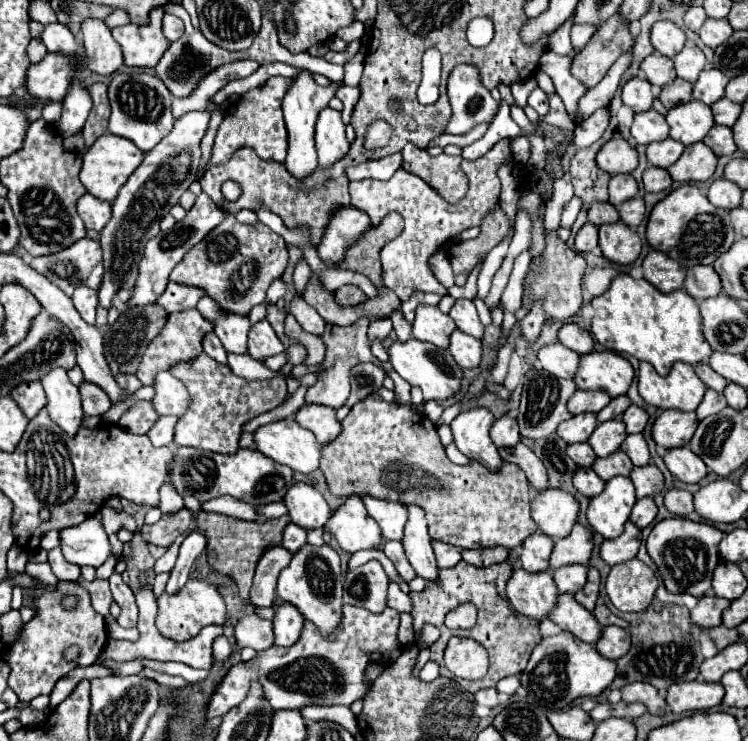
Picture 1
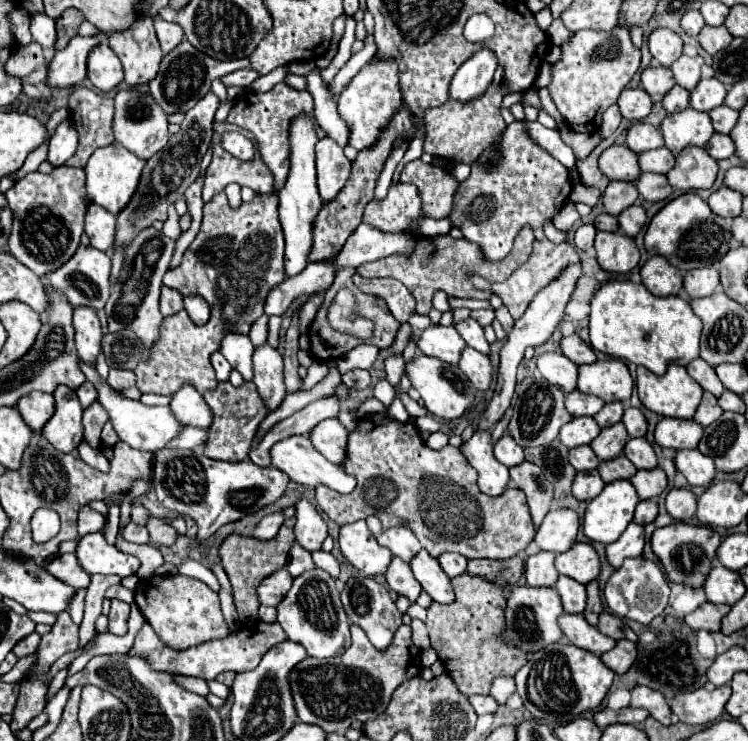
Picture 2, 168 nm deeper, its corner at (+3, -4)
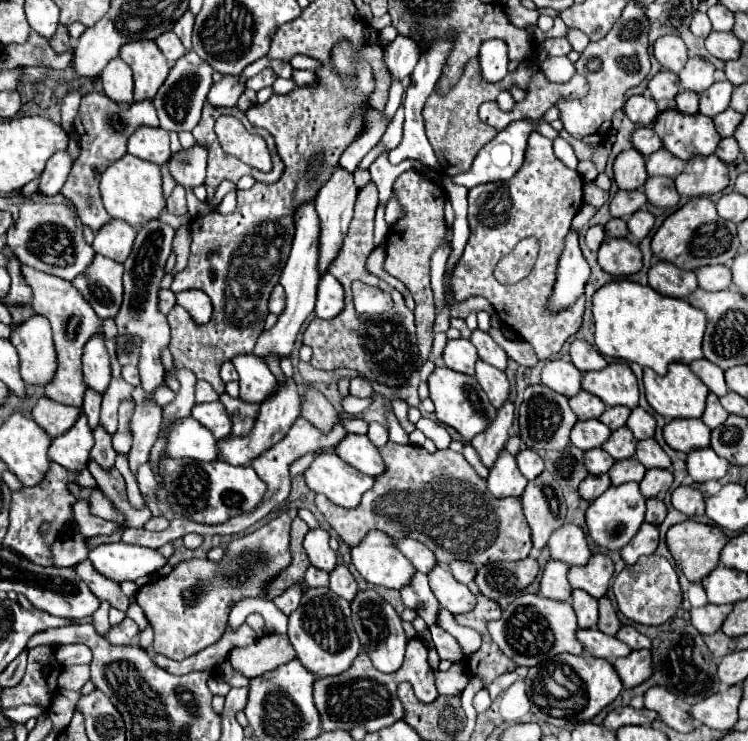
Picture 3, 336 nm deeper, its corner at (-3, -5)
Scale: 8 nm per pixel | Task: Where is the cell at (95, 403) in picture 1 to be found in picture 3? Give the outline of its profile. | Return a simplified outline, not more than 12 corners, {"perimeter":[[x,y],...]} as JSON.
{"perimeter":[[102,426],[94,434],[90,456],[108,472],[114,468],[116,452],[110,434]]}

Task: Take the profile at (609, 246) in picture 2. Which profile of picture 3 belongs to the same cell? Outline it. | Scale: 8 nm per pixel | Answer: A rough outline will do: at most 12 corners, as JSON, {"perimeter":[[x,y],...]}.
{"perimeter":[[606,238],[598,264],[612,276],[642,268],[642,252],[626,238]]}

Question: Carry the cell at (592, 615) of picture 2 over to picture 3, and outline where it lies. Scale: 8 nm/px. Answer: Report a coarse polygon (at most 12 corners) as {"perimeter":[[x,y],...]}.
{"perimeter":[[604,596],[600,604],[598,630],[616,636],[618,614]]}

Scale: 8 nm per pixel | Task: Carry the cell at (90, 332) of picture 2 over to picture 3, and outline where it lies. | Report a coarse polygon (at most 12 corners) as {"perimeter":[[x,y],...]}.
{"perimeter":[[104,336],[84,346],[84,384],[104,396],[110,356]]}

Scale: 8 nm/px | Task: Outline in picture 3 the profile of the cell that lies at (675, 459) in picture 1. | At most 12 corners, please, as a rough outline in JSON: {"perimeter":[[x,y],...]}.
{"perimeter":[[712,448],[688,454],[694,482],[720,480],[728,462]]}

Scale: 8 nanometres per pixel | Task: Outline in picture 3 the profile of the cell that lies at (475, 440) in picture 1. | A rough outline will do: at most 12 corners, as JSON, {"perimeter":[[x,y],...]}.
{"perimeter":[[500,452],[488,476],[496,498],[520,498],[528,480],[516,458]]}

